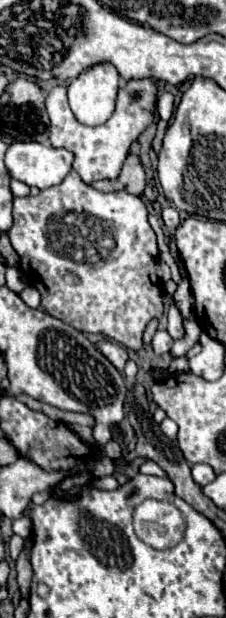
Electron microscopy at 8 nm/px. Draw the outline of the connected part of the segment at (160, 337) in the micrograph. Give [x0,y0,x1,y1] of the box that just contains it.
[152,329,174,355]

